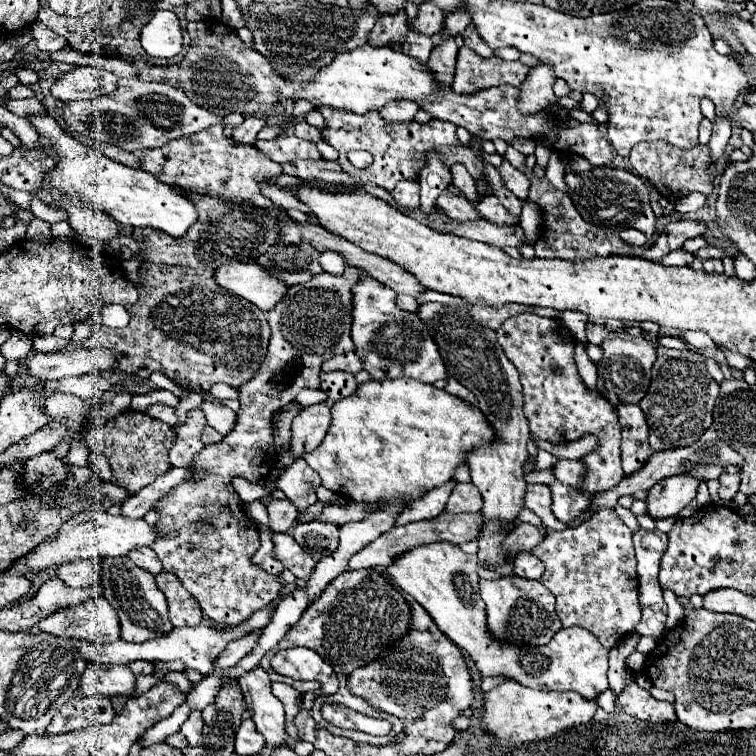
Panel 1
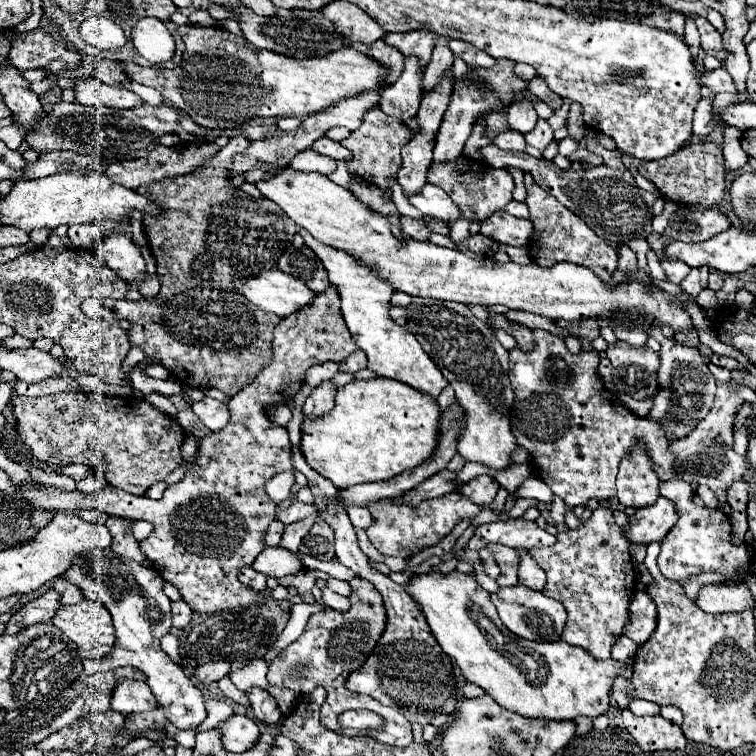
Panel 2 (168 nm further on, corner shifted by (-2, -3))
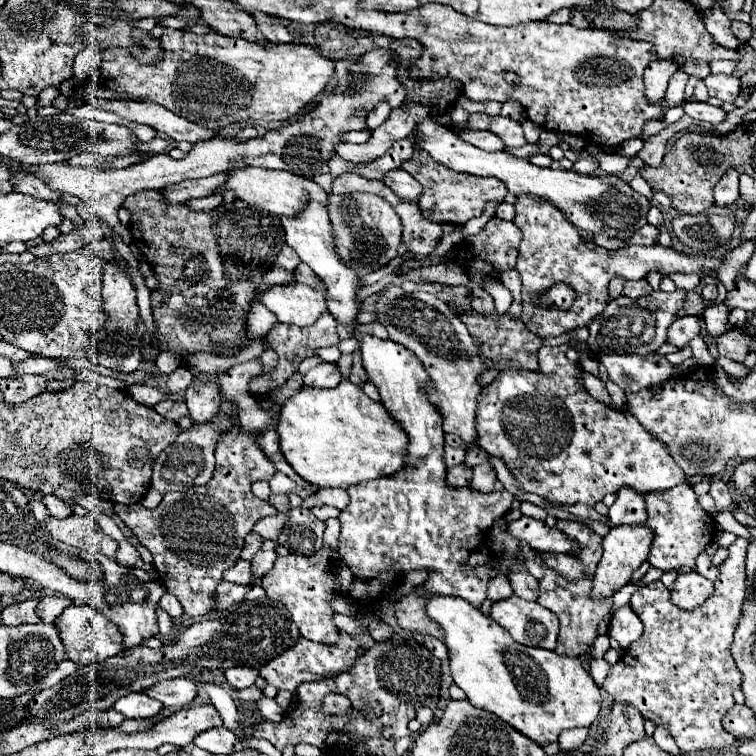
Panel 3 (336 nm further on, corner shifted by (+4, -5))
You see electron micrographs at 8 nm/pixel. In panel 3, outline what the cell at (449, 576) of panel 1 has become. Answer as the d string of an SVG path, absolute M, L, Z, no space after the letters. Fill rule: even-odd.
M430 596L426 614L444 630L450 672L476 708L494 712L524 736L540 742L556 742L562 730L590 726L600 712L600 688L582 666L580 658L560 656L554 650L526 648L512 640L498 622L478 606L456 596ZM536 666L544 678L536 678Z

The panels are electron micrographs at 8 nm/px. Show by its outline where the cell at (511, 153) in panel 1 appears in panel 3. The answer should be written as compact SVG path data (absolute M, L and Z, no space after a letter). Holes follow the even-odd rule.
M522 194L516 200L516 218L514 224L522 230L524 238L520 242L520 254L518 254L518 272L522 276L522 310L521 320L526 328L538 336L560 336L566 334L578 326L588 326L608 304L608 282L618 274L626 280L642 280L648 272L660 272L660 274L672 274L672 272L684 272L684 274L702 274L704 268L712 270L712 276L718 276L718 270L724 264L722 256L712 254L686 254L676 252L674 248L666 246L626 246L620 250L606 250L596 246L590 240L584 240L584 236L572 226L566 216L552 206L550 202ZM564 280L572 284L578 298L574 306L566 312L562 310L542 310L536 308L536 304L530 302L536 294L550 288L554 282Z

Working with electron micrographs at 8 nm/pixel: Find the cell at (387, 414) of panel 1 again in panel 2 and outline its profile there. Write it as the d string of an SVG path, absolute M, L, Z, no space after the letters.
M372 378L340 386L334 408L322 418L304 418L300 450L320 476L338 488L386 480L426 462L436 448L440 406L396 380Z

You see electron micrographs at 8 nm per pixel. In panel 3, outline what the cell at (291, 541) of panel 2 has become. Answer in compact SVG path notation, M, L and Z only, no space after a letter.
M264 540L262 548L256 552L256 556L252 558L252 572L256 574L256 580L260 582L260 578L274 566L274 560L278 558L276 548L280 546L278 540Z

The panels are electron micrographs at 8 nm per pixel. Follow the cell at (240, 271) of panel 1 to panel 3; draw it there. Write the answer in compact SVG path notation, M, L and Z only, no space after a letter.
M274 284L268 292L260 292L260 302L276 314L280 322L310 326L326 310L324 290L314 290L306 284Z

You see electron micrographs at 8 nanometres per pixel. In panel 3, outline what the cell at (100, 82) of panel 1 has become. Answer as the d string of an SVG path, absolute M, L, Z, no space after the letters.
M96 98L90 104L94 104L100 110L108 110L120 118L138 122L138 124L148 124L152 128L156 128L158 132L168 134L172 140L186 140L186 142L200 142L200 140L208 140L216 134L216 130L208 130L202 128L182 116L172 114L170 110L166 110L164 106L158 106L150 100L144 102L136 102L136 100L104 100L104 98Z

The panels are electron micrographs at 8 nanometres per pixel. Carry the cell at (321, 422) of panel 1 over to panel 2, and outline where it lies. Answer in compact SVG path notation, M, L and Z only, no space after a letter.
M324 380L322 384L318 384L304 404L304 416L310 418L324 416L334 406L334 392L336 392L334 380Z

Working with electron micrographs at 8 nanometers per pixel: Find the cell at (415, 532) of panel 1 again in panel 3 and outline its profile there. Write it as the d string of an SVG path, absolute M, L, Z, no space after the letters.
M522 516L520 520L514 520L508 524L508 534L514 536L516 540L526 540L530 548L540 550L540 552L572 552L574 542L562 534L556 528L548 528L544 522Z

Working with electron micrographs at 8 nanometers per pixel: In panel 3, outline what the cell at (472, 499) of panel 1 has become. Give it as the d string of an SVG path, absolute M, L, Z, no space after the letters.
M484 462L484 464L478 464L474 470L472 470L472 482L470 482L470 488L476 490L476 492L492 492L494 490L494 482L496 482L496 472L494 468L490 466L490 462Z

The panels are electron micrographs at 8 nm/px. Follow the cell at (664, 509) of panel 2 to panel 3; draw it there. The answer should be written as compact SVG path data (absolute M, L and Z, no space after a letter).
M640 524L640 526L614 526L608 532L608 536L604 538L604 542L602 542L604 554L602 554L602 560L600 560L598 568L596 568L592 596L594 598L612 596L626 582L630 582L632 572L648 558L650 548L652 548L652 538L654 538L654 534L652 534L652 528L648 524Z

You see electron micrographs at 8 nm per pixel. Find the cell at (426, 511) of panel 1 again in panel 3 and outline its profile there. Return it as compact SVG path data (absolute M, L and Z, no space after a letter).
M320 488L316 496L308 496L302 500L302 508L314 508L314 506L322 506L322 504L328 504L328 506L334 506L338 510L344 510L346 504L348 504L348 498L346 498L346 490L342 488Z

